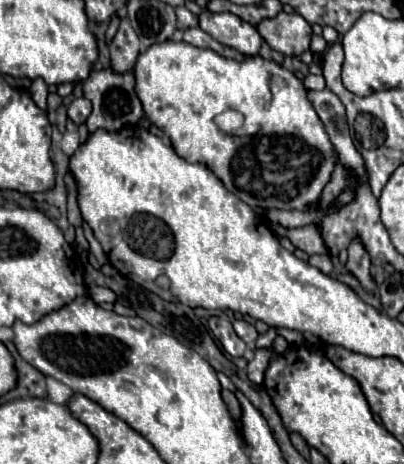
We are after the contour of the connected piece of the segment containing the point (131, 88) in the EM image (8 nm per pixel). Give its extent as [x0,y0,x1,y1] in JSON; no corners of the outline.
[83,70,143,132]

